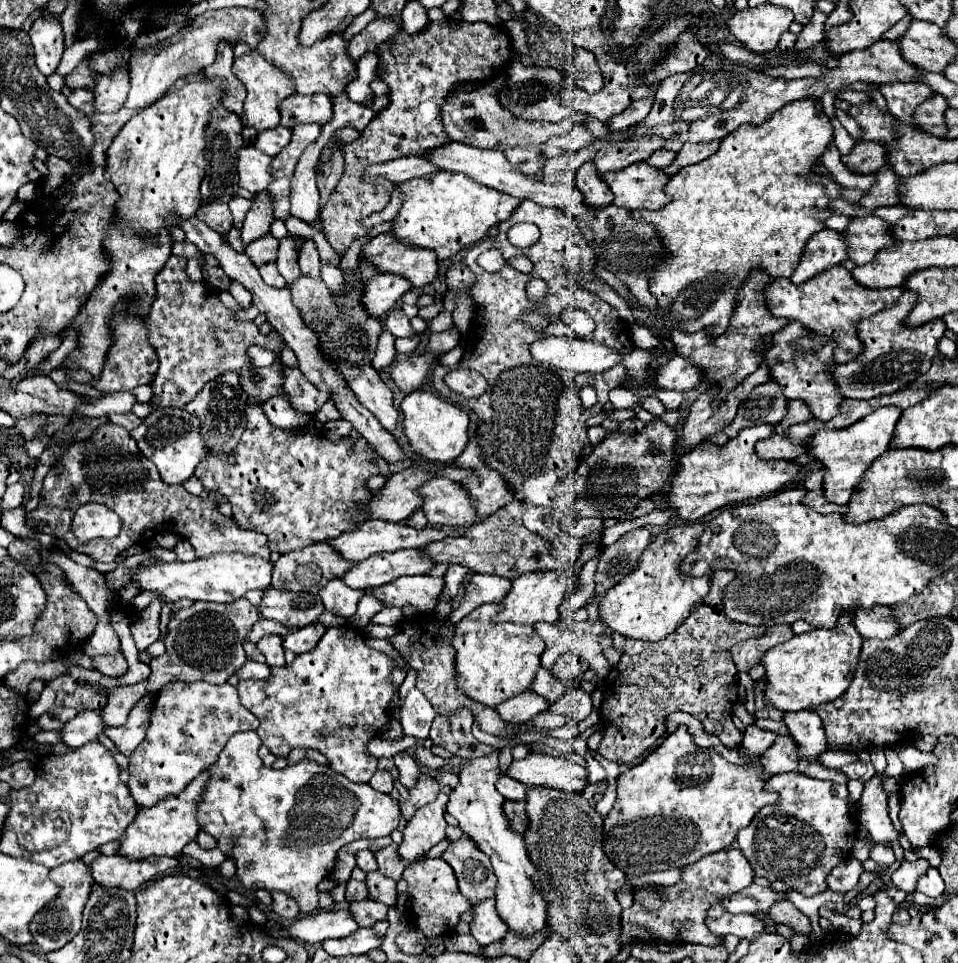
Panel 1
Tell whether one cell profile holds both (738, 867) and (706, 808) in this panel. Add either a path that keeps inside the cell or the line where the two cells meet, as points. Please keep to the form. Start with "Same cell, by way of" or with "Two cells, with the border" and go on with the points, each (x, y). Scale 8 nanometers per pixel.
Two cells, with the border (681, 868), (699, 861), (706, 855), (713, 855), (735, 844)

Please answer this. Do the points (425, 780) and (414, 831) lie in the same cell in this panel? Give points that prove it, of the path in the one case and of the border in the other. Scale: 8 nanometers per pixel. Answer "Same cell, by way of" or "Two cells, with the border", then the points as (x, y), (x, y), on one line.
Two cells, with the border (407, 820), (410, 820), (420, 807), (435, 801), (440, 793), (445, 793), (449, 796)

